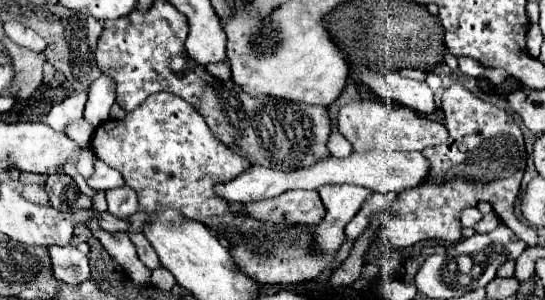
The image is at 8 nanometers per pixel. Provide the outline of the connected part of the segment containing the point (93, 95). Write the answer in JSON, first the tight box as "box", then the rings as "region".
{"box":[84,74,116,128],"region":[[[102,74],[90,86],[84,118],[94,128],[98,128],[102,122],[108,120],[108,112],[110,112],[110,106],[114,104],[114,98],[116,98],[116,84],[114,84],[114,80],[110,76]]]}

